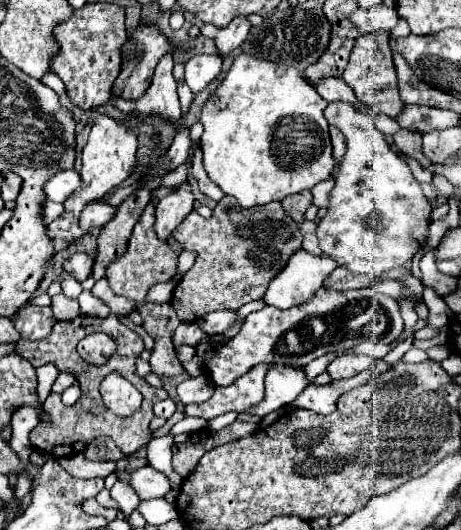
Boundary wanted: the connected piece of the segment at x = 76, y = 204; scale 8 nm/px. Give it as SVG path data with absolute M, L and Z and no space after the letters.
M107 114L97 116L97 120L91 128L91 134L89 134L89 142L83 148L83 170L81 170L83 186L79 190L75 190L75 194L65 202L65 214L61 218L57 218L55 222L51 222L51 226L47 228L49 236L57 240L55 250L61 250L71 240L75 242L81 236L85 236L85 232L79 228L79 214L81 214L83 206L89 204L91 200L101 198L107 192L111 192L111 188L119 186L133 172L135 152L137 152L137 136L139 136L137 128L129 128Z

